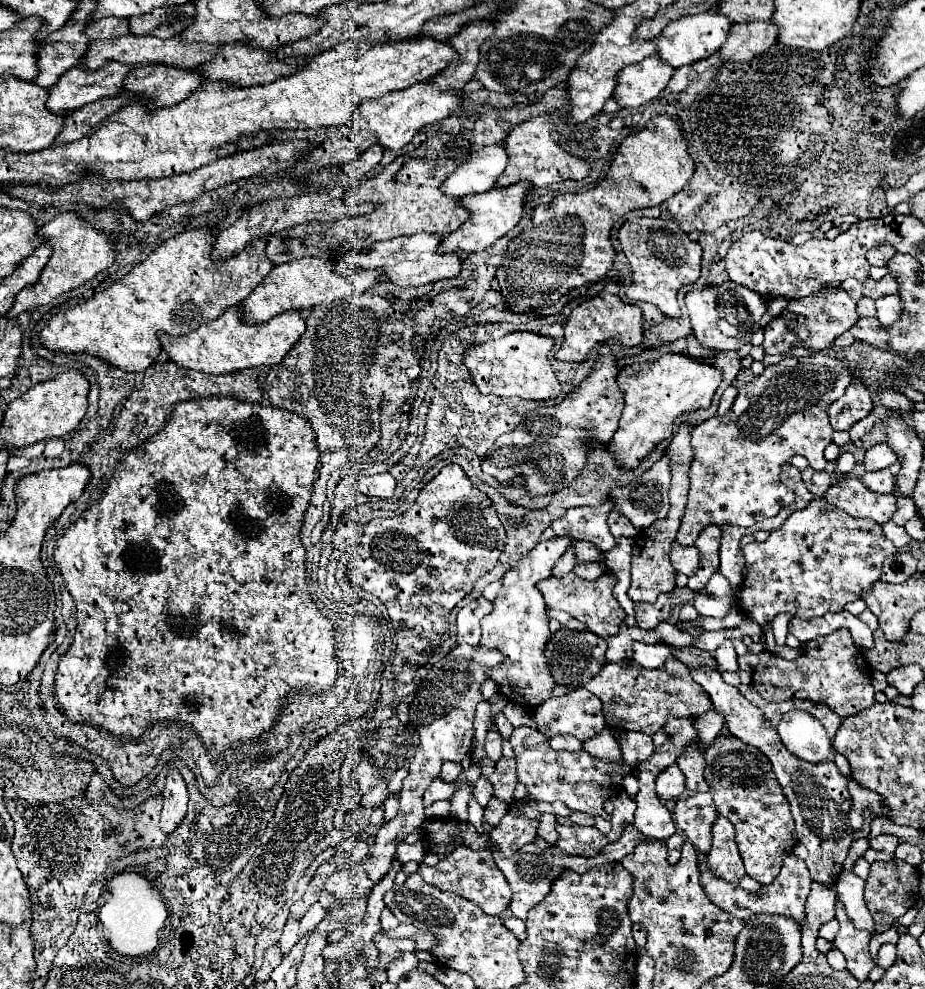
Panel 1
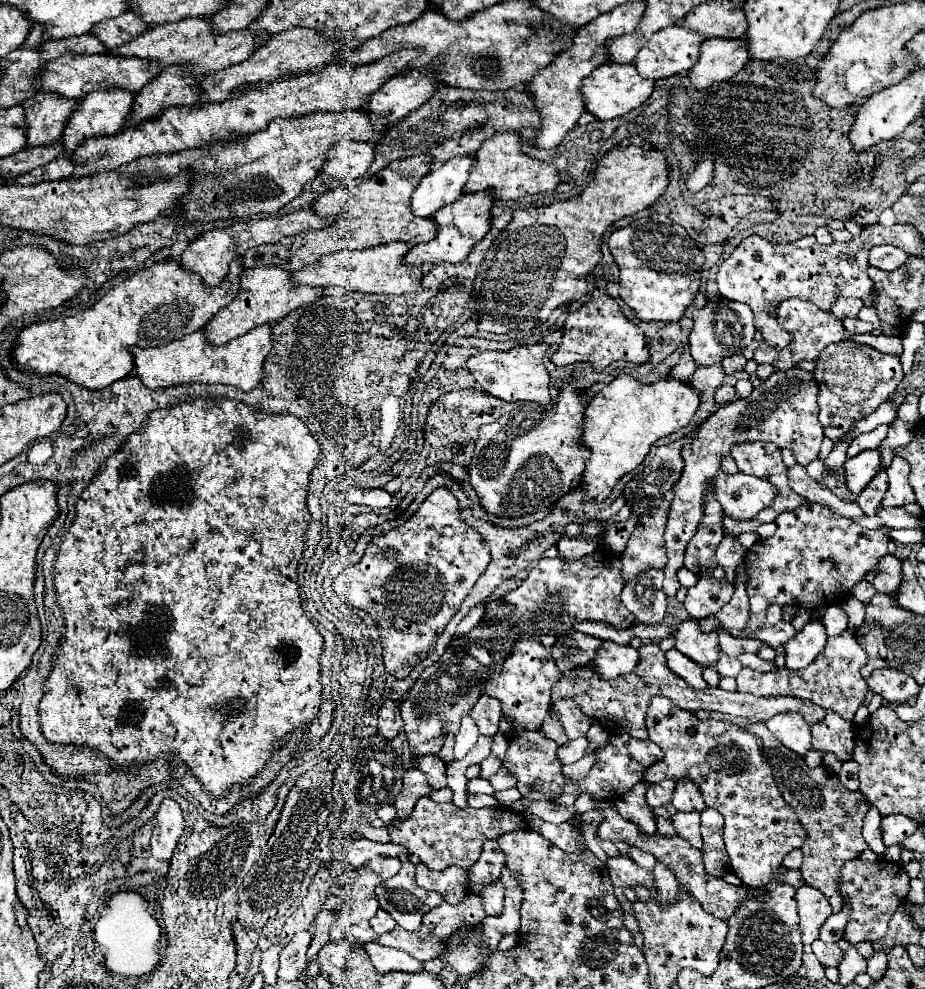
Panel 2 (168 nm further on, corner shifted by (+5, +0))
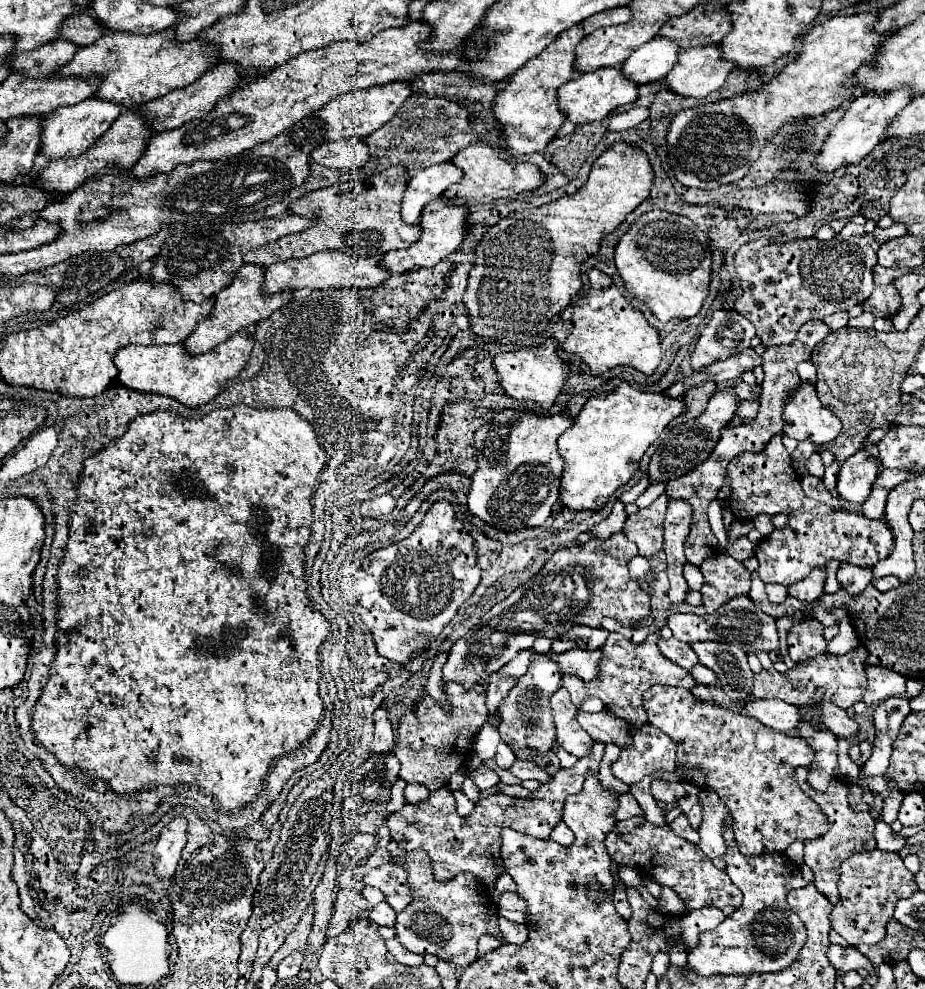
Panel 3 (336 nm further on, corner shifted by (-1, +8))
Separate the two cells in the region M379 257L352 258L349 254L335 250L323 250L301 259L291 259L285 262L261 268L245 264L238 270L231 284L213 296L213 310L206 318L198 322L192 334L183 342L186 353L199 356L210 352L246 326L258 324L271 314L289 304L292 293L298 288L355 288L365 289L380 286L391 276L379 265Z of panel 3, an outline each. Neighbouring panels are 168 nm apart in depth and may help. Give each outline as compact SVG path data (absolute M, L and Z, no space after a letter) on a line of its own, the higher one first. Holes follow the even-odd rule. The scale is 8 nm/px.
M323 250L301 259L291 259L285 262L267 266L263 275L262 290L265 294L278 292L294 292L298 288L355 288L365 289L380 286L391 276L379 265L379 257L352 258L349 254L335 250Z
M245 264L238 270L231 284L213 296L213 310L206 318L198 322L192 334L183 342L186 353L190 356L199 356L210 352L216 346L222 344L236 334L243 331L246 326L258 324L271 314L280 310L282 306L289 304L292 299L290 292L278 292L277 294L265 294L262 290L265 268L252 264Z

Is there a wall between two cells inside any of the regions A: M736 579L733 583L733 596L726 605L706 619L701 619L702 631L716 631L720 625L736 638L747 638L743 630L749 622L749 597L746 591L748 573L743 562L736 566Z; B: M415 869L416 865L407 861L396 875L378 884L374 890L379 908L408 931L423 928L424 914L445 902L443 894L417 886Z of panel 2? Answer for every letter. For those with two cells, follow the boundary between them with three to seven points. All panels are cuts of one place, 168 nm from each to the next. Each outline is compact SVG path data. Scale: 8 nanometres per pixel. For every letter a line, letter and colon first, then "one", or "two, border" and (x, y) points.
A: one
B: one

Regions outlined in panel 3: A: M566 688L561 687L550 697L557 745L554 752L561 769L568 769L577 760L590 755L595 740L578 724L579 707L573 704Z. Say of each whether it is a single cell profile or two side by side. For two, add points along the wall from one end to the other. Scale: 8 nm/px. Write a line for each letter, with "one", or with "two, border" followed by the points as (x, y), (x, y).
A: two, border (557, 745), (568, 751), (579, 758)

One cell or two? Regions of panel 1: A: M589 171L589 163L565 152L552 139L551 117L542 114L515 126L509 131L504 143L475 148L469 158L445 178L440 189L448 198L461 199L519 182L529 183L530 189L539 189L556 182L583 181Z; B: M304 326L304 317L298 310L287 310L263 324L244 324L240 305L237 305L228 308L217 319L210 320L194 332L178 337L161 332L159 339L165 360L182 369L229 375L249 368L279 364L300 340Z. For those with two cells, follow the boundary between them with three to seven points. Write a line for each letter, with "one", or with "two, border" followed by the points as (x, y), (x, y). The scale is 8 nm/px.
A: two, border (502, 143), (507, 152), (507, 164), (494, 181), (495, 186)
B: one

